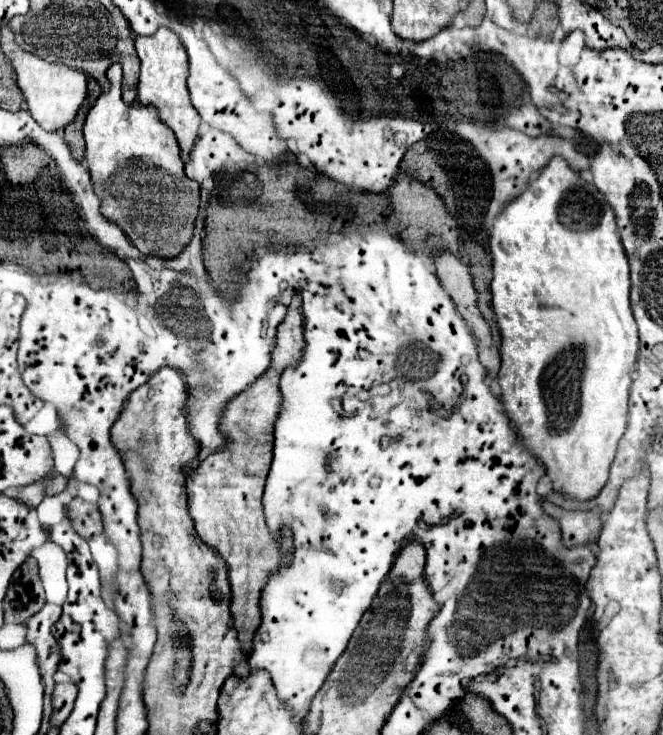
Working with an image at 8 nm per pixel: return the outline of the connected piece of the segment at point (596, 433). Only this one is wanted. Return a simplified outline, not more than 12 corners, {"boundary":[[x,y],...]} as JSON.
{"boundary":[[552,157],[490,233],[498,383],[608,481],[638,359],[612,207]]}

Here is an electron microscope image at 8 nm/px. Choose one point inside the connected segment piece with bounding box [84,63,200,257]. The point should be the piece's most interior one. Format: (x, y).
(135, 165)

